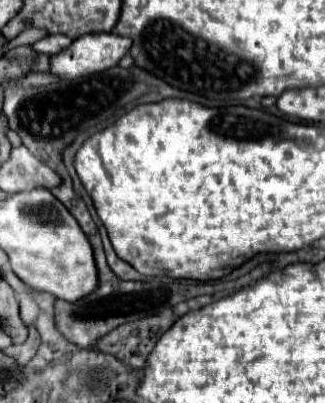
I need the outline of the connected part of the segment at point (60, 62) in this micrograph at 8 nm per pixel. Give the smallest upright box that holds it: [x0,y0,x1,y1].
[50,32,128,80]

